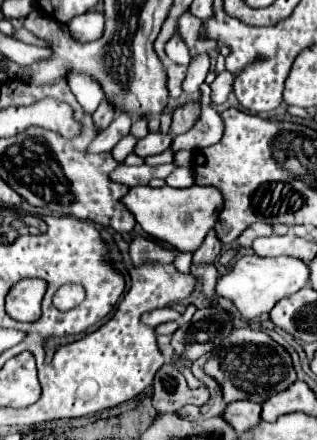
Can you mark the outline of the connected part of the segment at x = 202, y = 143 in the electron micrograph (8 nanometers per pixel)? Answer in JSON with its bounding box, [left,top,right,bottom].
[169,84,223,152]

